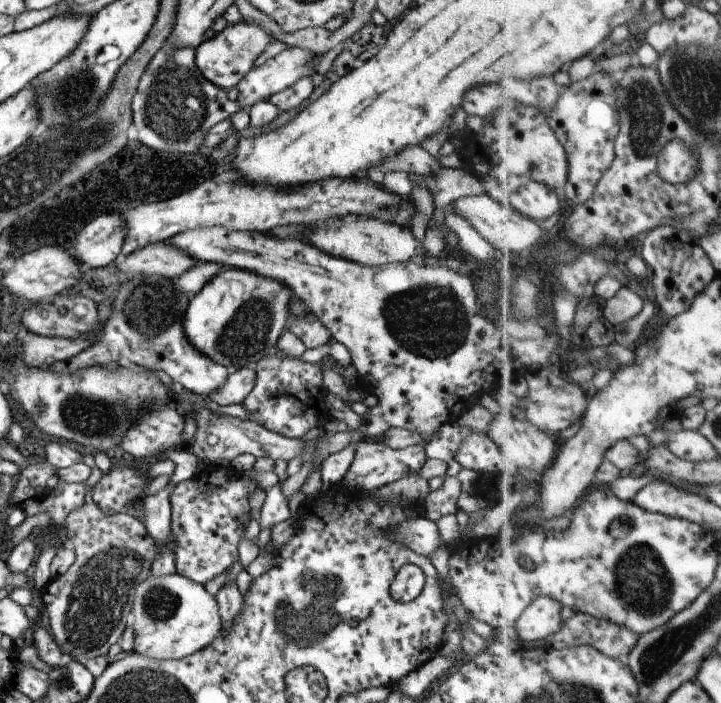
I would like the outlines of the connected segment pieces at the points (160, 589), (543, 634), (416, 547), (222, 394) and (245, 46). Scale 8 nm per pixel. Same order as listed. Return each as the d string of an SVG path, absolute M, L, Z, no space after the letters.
M174 572L168 576L149 575L135 587L130 624L136 634L133 650L140 656L152 660L184 658L206 648L218 636L222 624L218 602L202 584Z
M541 596L534 600L517 622L521 640L528 645L542 645L550 636L558 634L567 620L562 620L564 604L554 597Z
M424 516L411 517L406 522L400 522L390 532L396 540L406 544L420 556L430 556L434 550L443 545L436 521Z
M243 369L230 371L226 382L210 394L210 400L219 406L229 406L232 404L241 404L252 389L255 387L257 379L256 371Z
M242 19L236 24L228 23L228 26L217 32L216 36L202 42L195 49L195 61L200 68L200 72L210 82L228 91L234 86L236 87L242 77L252 70L256 58L272 41L274 41L274 38L268 32L264 32L260 26L244 22Z

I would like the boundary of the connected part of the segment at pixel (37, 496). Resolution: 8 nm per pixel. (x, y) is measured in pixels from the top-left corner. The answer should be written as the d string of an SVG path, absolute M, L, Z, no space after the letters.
M33 463L32 466L21 469L15 481L15 488L10 499L10 504L24 512L26 518L47 512L50 518L48 526L52 544L58 546L58 541L53 539L52 533L61 532L61 543L66 543L64 537L65 520L68 514L82 506L86 496L86 482L67 483L62 480L53 465L49 463Z

